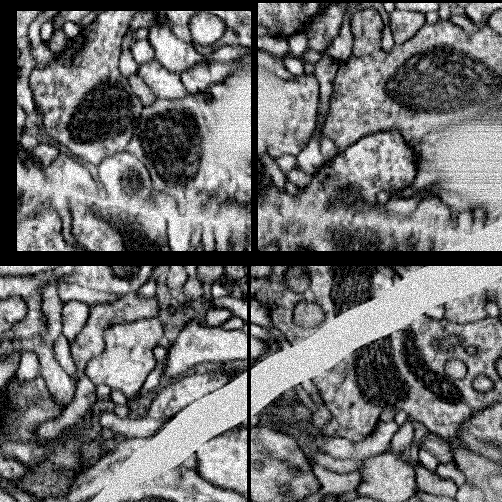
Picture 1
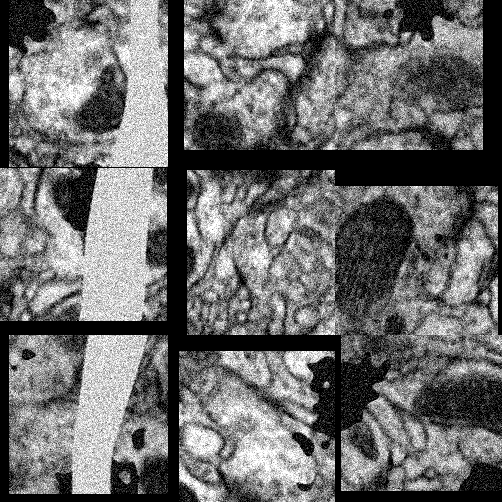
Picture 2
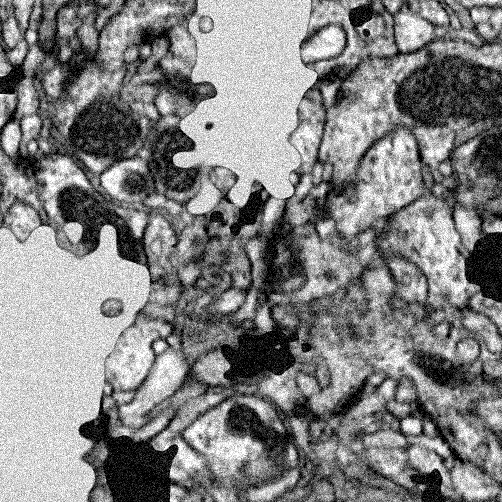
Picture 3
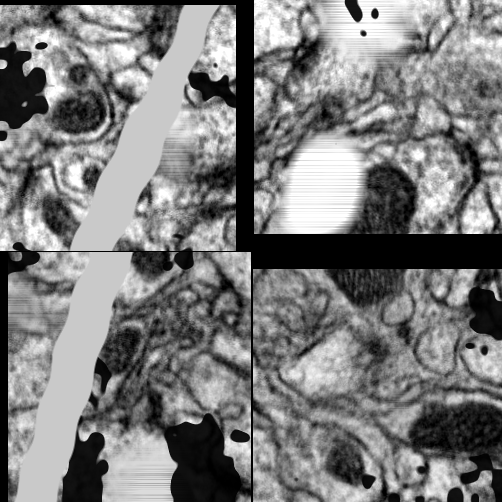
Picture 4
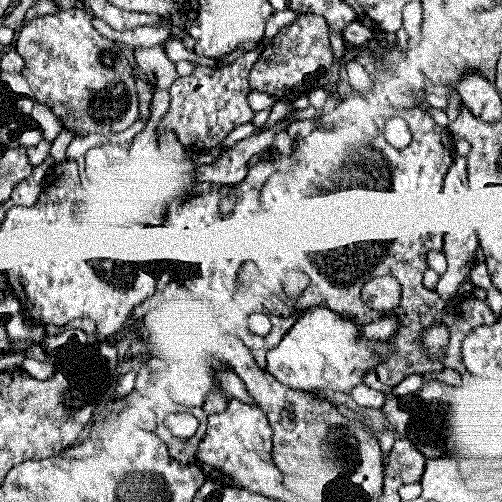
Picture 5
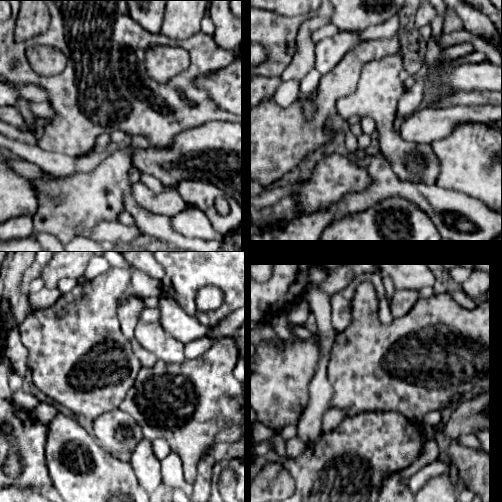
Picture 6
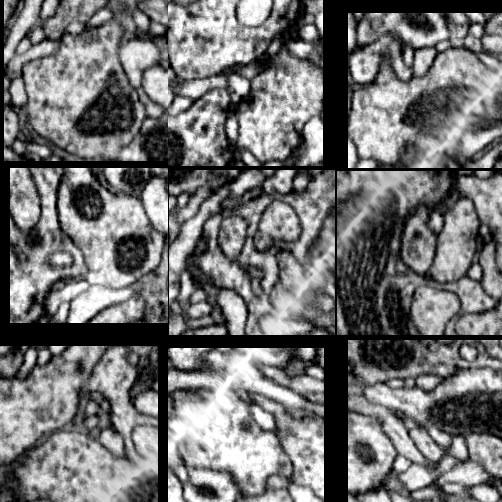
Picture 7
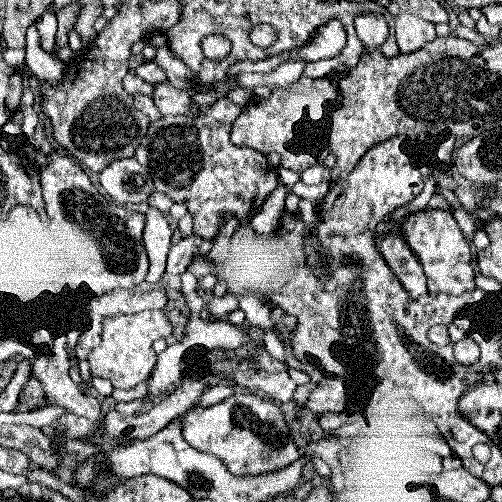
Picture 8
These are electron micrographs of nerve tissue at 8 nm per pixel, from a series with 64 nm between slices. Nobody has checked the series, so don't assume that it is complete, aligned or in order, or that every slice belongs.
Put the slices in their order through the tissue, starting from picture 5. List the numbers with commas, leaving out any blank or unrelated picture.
5, 4, 2, 7, 6, 1, 8, 3

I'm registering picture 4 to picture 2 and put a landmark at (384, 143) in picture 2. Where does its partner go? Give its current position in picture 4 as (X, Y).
(405, 148)

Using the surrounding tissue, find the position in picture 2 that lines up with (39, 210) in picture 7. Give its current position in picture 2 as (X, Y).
(18, 198)

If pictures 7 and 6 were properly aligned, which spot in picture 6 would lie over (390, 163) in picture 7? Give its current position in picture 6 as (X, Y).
(370, 408)

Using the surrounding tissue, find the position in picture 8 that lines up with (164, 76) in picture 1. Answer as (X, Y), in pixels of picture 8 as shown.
(172, 93)

